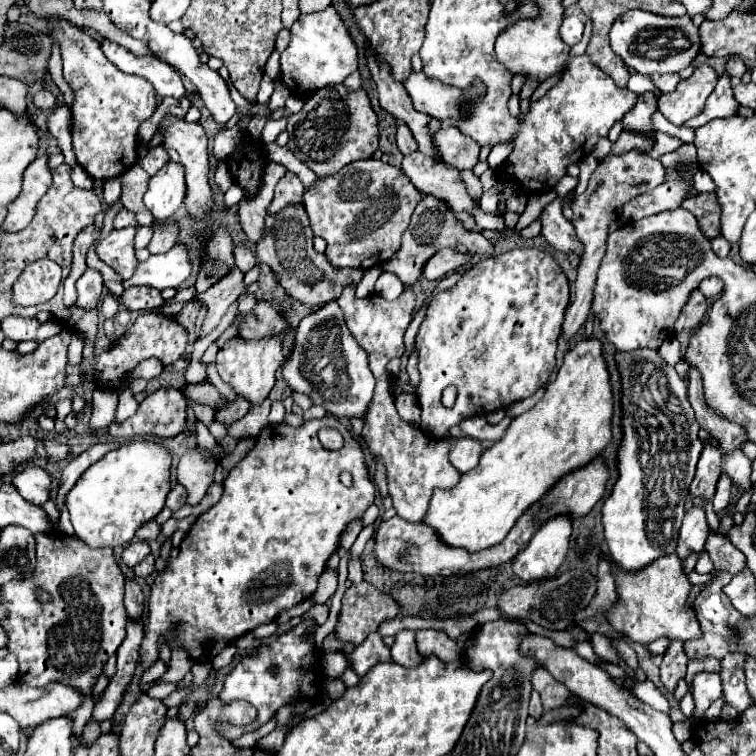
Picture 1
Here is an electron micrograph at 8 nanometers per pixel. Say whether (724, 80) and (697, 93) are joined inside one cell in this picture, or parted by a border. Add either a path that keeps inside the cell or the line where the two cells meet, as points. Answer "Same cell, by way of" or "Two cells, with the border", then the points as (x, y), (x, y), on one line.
Two cells, with the border (684, 126), (687, 121), (703, 112), (709, 95), (715, 90), (718, 77)

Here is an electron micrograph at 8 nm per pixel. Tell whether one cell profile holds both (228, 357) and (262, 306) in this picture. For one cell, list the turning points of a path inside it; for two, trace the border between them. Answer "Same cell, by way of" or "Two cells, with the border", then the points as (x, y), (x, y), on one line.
Two cells, with the border (239, 336), (241, 336), (243, 339), (246, 339), (247, 341), (263, 340), (265, 337), (279, 339)

